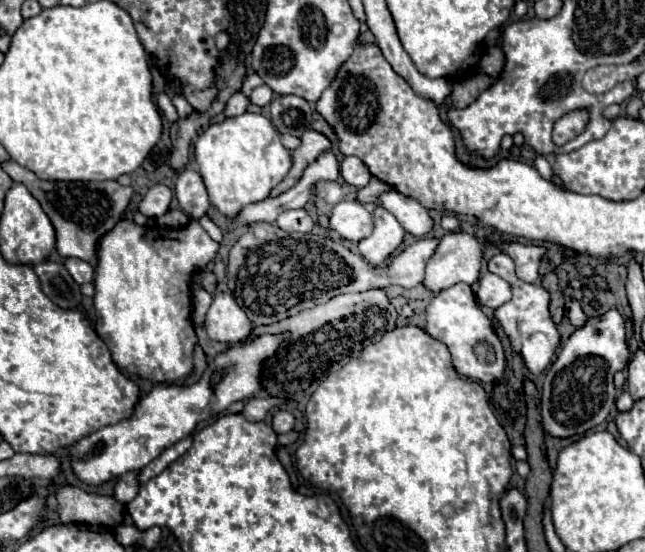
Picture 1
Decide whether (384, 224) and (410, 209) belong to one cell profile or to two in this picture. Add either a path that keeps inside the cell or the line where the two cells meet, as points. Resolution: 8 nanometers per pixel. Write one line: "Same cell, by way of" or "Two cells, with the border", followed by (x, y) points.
Two cells, with the border (378, 204), (383, 205), (391, 212), (406, 232)

